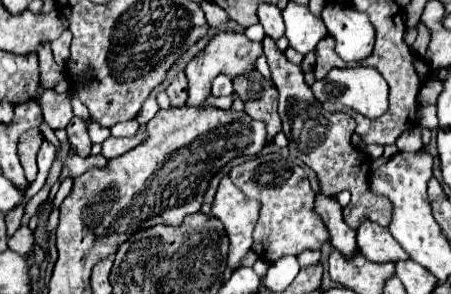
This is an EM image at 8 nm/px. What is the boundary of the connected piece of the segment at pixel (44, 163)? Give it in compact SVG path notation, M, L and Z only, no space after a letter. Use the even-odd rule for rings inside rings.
M44 140L40 146L40 152L38 152L38 176L30 184L30 188L26 190L26 200L30 200L46 184L46 178L48 178L48 172L52 168L54 158L56 158L56 148L48 140Z

